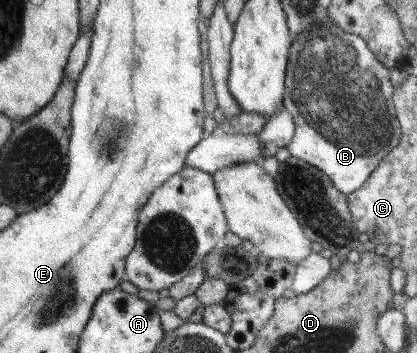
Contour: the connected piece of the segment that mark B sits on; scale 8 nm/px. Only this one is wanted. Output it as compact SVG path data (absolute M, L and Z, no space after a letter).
M326 17L322 25L316 25L292 39L287 59L284 101L286 111L294 121L294 135L287 148L291 159L296 158L319 169L328 176L334 187L345 196L364 185L380 161L400 141L401 129L393 103L390 70L366 45L362 37L346 33L332 19Z

